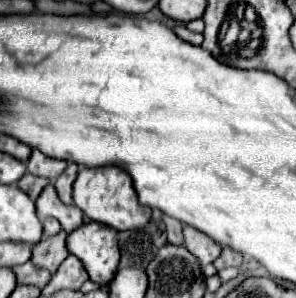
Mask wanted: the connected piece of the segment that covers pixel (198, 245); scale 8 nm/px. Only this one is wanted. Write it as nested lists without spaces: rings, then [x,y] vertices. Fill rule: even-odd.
[[[184,226],[184,246],[198,258],[200,266],[212,264],[222,250],[212,238],[208,238],[206,234],[202,234],[190,226]]]

